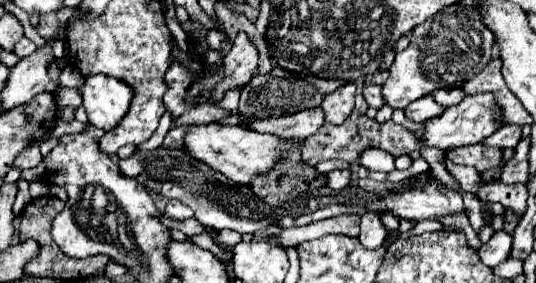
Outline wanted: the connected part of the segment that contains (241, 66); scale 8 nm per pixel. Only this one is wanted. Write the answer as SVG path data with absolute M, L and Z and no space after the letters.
M239 33L237 39L233 41L233 49L223 59L223 79L219 81L217 87L213 87L209 99L217 103L223 99L227 91L243 89L245 85L249 85L257 67L257 59L259 55L255 45L249 41L245 33Z

